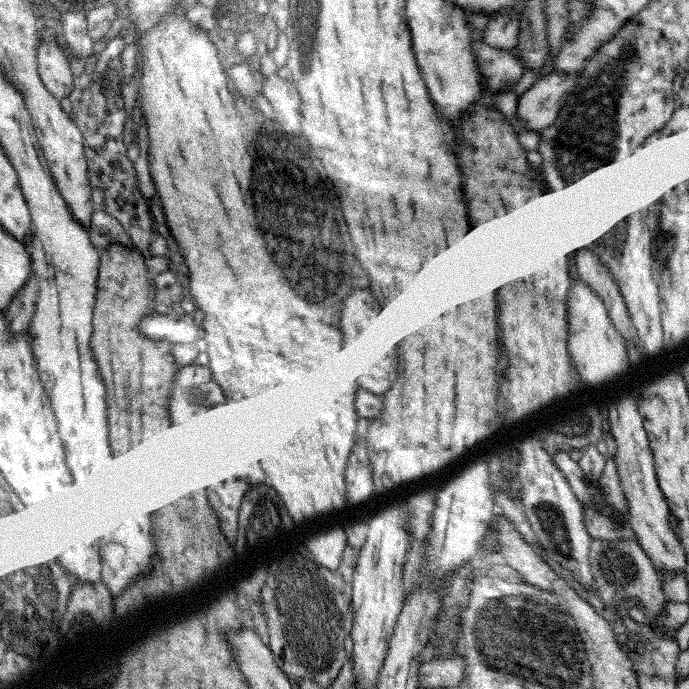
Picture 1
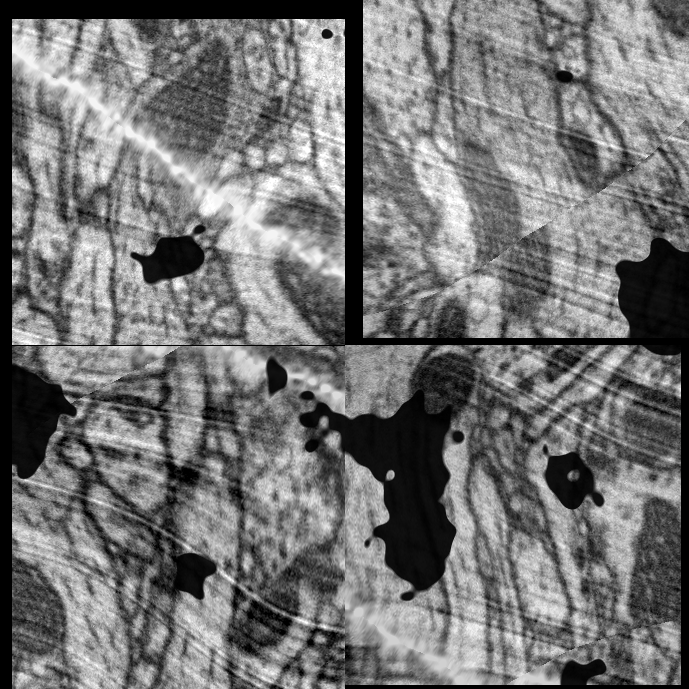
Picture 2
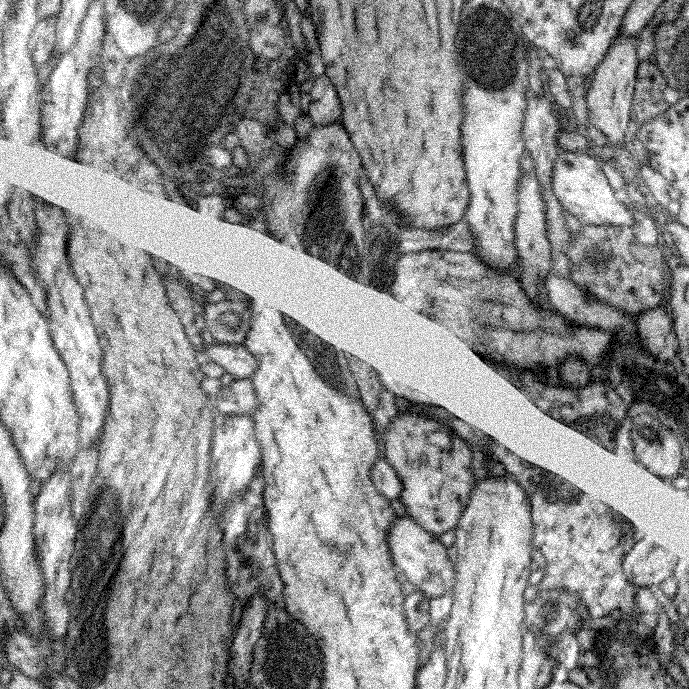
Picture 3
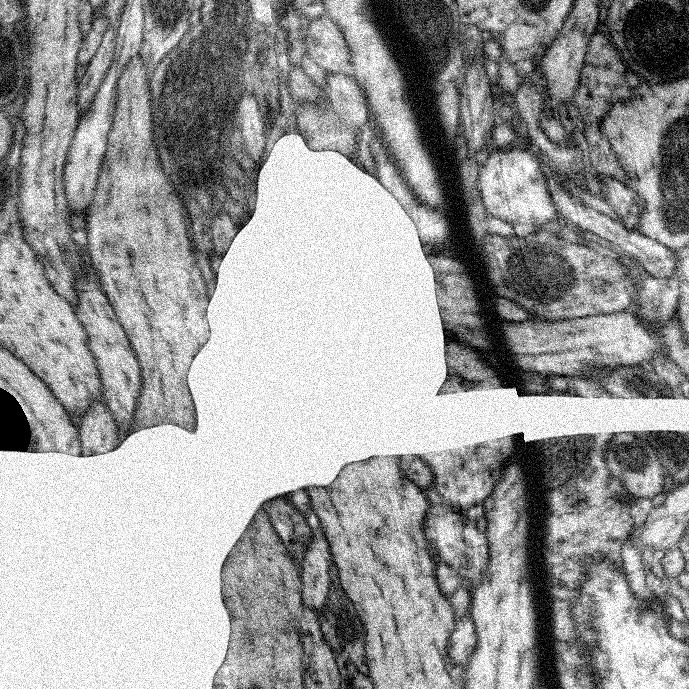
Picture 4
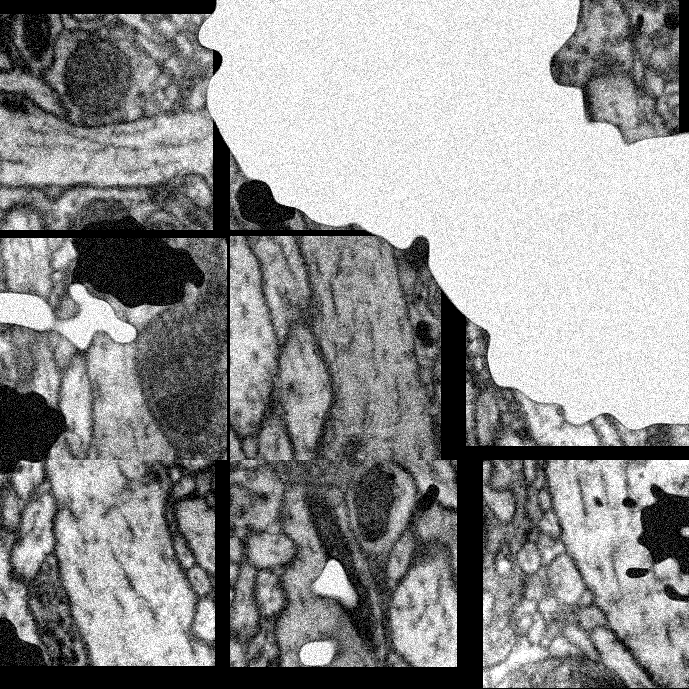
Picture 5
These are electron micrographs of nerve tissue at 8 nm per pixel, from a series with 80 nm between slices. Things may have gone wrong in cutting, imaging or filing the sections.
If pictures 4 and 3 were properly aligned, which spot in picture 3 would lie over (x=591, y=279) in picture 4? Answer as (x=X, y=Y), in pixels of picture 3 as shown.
(x=638, y=265)

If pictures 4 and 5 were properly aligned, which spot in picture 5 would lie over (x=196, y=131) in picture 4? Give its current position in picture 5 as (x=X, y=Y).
(x=176, y=387)

